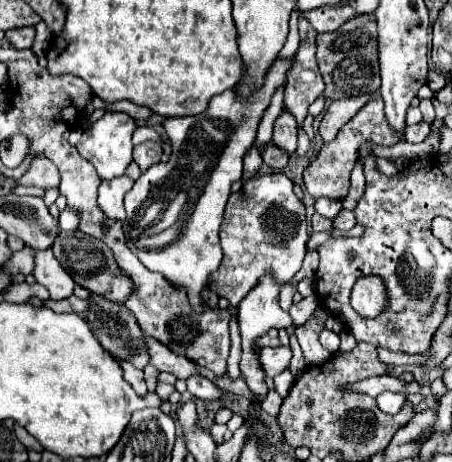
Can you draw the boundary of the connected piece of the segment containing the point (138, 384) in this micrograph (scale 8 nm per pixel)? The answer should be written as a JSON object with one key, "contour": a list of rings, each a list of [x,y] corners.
{"contour":[[[120,361],[120,367],[122,367],[122,371],[124,371],[124,379],[128,381],[128,383],[132,383],[132,387],[138,395],[146,395],[148,393],[148,389],[146,383],[144,381],[144,373],[140,371],[140,369],[136,369],[132,363],[128,363],[128,361]]]}

